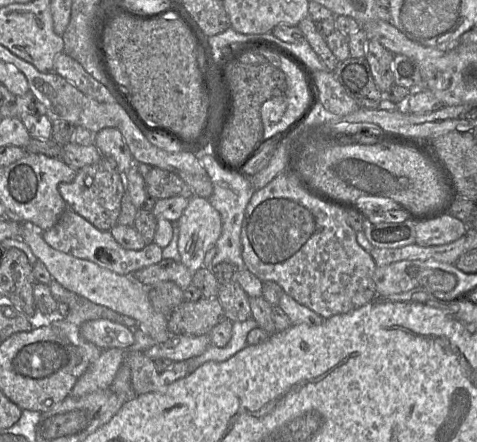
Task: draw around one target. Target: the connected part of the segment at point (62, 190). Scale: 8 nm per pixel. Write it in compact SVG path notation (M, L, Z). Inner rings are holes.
M102 157L98 162L80 168L75 179L70 183L60 183L58 190L67 209L79 214L100 231L110 231L118 225L126 182L112 159Z

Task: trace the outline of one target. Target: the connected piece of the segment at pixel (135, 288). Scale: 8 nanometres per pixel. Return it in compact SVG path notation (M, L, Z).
M20 223L20 239L30 247L35 257L45 265L53 280L95 304L105 306L119 314L135 319L139 323L139 328L149 335L156 344L164 343L171 337L168 330L169 315L157 311L152 306L149 299L149 288L145 287L132 275L116 274L94 262L76 258L52 248L45 242L42 233L33 223Z

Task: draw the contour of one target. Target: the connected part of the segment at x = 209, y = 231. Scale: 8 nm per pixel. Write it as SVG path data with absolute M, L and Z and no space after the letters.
M192 196L178 220L181 263L195 272L203 267L206 252L215 247L222 232L219 212L205 198Z

